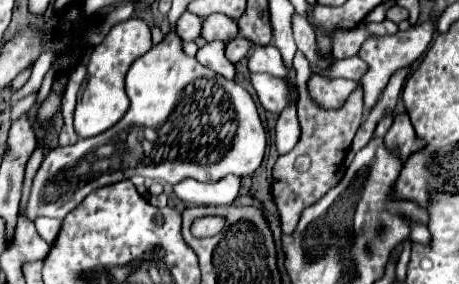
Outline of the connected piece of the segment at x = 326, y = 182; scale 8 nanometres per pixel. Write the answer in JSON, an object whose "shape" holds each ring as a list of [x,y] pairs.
{"shape":[[[297,52],[293,66],[297,70],[297,86],[299,86],[297,112],[299,112],[299,122],[301,122],[301,140],[297,142],[293,152],[279,156],[273,166],[273,178],[275,178],[273,202],[281,216],[283,234],[293,234],[297,228],[297,220],[301,218],[301,212],[309,204],[315,204],[317,200],[321,200],[321,196],[325,196],[325,192],[337,184],[335,174],[351,146],[351,140],[357,128],[361,126],[365,117],[363,89],[360,84],[349,94],[347,102],[341,108],[325,110],[309,96],[309,90],[307,90],[307,82],[313,76],[309,60],[305,60],[305,56]]]}

